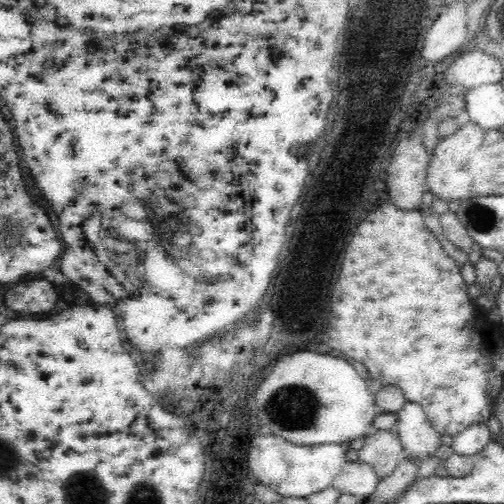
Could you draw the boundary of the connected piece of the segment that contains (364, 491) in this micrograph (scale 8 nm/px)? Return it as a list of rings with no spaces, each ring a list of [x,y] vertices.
[[[359,461],[346,462],[339,474],[336,474],[332,486],[341,494],[354,495],[360,500],[366,500],[376,490],[376,484],[381,479],[368,465]]]

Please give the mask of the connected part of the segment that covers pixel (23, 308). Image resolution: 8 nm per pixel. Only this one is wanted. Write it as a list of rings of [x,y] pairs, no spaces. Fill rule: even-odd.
[[[28,280],[12,286],[6,292],[6,306],[16,312],[30,312],[30,314],[42,314],[50,312],[58,300],[56,288],[50,280]]]

